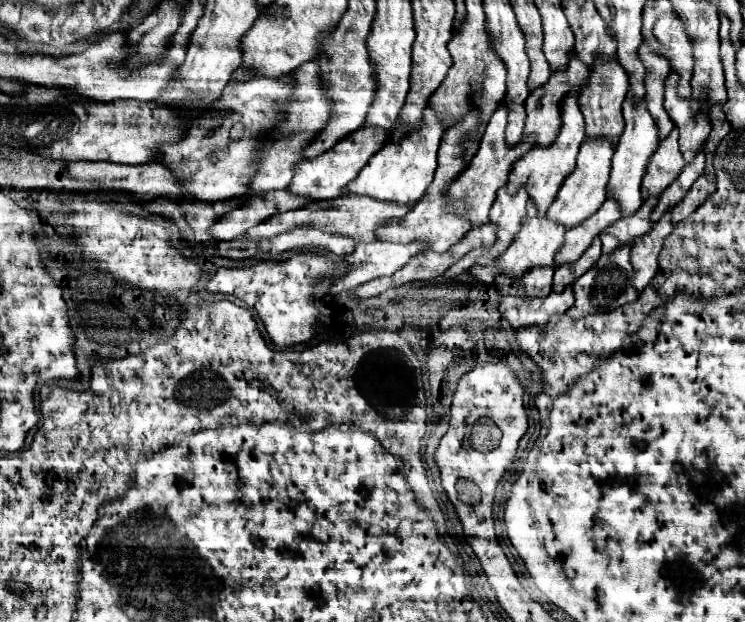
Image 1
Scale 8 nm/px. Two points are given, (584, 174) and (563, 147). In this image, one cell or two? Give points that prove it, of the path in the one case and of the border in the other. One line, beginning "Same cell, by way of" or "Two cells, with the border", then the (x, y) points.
Two cells, with the border (545, 217), (548, 208), (556, 200), (562, 184), (576, 169), (579, 149), (585, 142), (585, 139)

